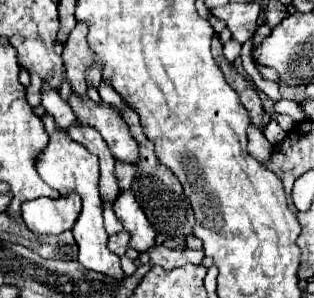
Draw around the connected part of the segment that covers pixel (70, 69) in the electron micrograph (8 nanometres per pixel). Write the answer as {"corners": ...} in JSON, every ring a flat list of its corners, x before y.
{"corners":[[78,23,72,29,72,33,64,45,64,51,62,51,62,61,64,61,66,77,68,77,72,91,76,95,88,99,84,71,92,65,92,51,88,49,88,43,86,43,86,25]]}

